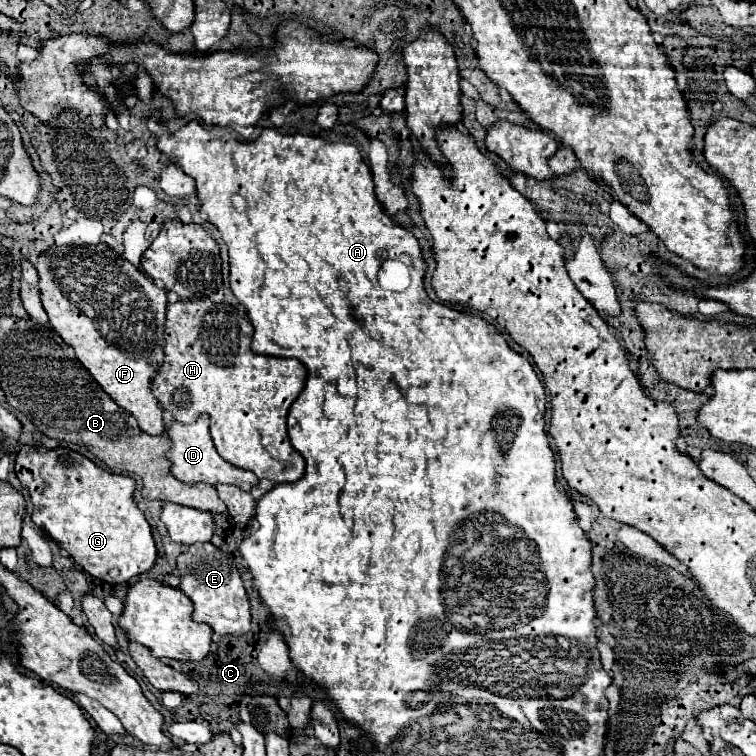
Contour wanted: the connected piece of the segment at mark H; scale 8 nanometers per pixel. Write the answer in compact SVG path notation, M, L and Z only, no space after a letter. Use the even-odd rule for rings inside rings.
M178 300L178 304L168 304L164 330L166 356L162 368L154 376L152 392L160 406L182 424L192 424L200 418L200 414L210 414L214 446L226 462L254 472L260 480L272 478L274 482L294 482L304 476L304 458L288 442L286 414L290 404L304 388L306 368L298 360L250 352L252 332L254 328L250 320L238 314L238 310L226 302L214 304L212 300ZM236 340L238 352L224 352L224 348L230 348L230 344L236 344Z

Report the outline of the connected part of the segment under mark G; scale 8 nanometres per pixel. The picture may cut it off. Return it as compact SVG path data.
M22 446L16 458L16 476L22 486L28 488L34 512L32 522L42 528L52 540L58 542L60 548L68 550L68 554L80 564L90 576L104 580L108 584L124 584L142 572L148 572L156 562L156 544L152 538L152 528L142 510L138 510L134 502L136 482L130 476L110 474L96 466L90 458L66 450L46 450L46 448L28 448Z

